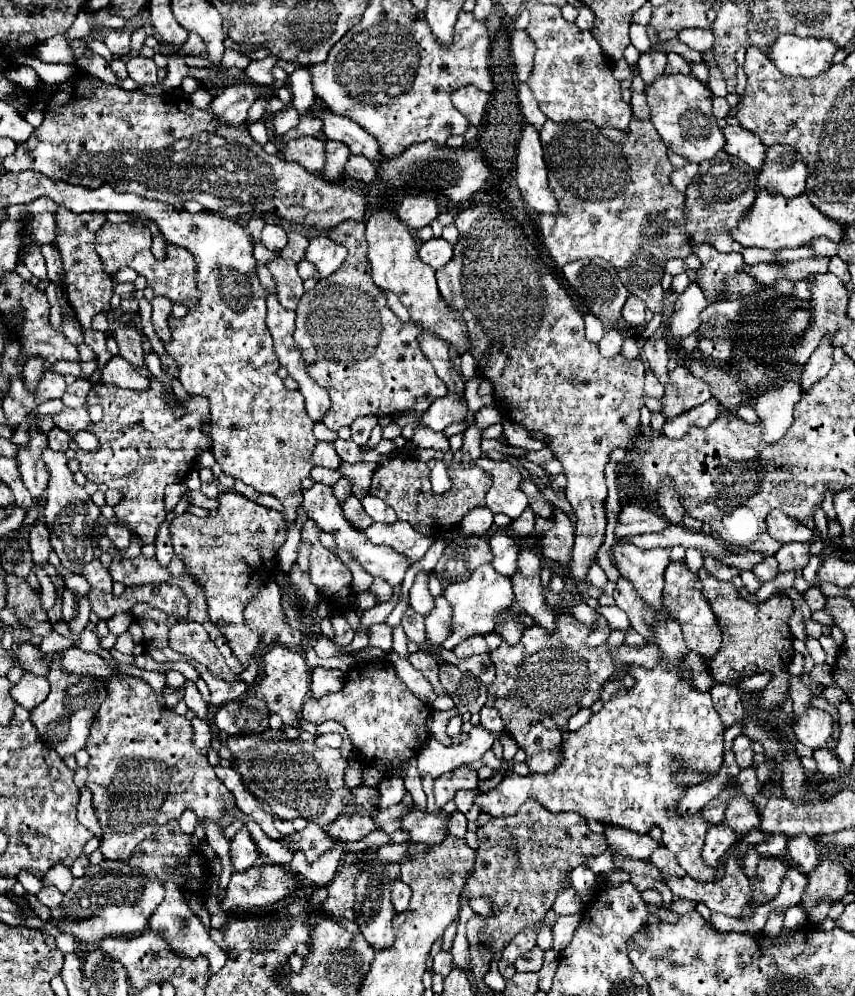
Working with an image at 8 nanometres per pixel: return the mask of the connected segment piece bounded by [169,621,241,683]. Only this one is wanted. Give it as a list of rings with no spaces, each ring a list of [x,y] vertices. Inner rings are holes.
[[[179,621],[169,631],[169,647],[181,655],[187,655],[189,659],[199,661],[205,665],[215,677],[223,681],[239,681],[233,671],[229,671],[223,655],[219,653],[217,645],[205,631],[205,627],[197,621]]]

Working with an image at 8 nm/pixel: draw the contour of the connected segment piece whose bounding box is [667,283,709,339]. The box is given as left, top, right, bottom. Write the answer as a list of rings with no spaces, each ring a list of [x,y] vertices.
[[[691,283],[675,301],[675,313],[667,323],[667,331],[677,339],[691,335],[701,325],[699,313],[707,305],[709,303],[703,299],[703,291],[695,283]]]

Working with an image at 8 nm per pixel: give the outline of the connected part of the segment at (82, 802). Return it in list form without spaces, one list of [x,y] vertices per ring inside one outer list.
[[[81,789],[81,797],[79,797],[79,807],[77,807],[77,819],[83,827],[87,829],[97,829],[97,817],[91,805],[91,791],[89,789]]]

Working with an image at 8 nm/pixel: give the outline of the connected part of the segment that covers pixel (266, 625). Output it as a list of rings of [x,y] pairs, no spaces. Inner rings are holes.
[[[269,579],[265,589],[257,593],[257,599],[245,607],[244,617],[247,623],[257,627],[263,637],[263,645],[273,645],[279,643],[285,647],[295,647],[303,633],[293,629],[285,617],[283,605],[281,605],[281,589],[275,583],[275,579]]]

